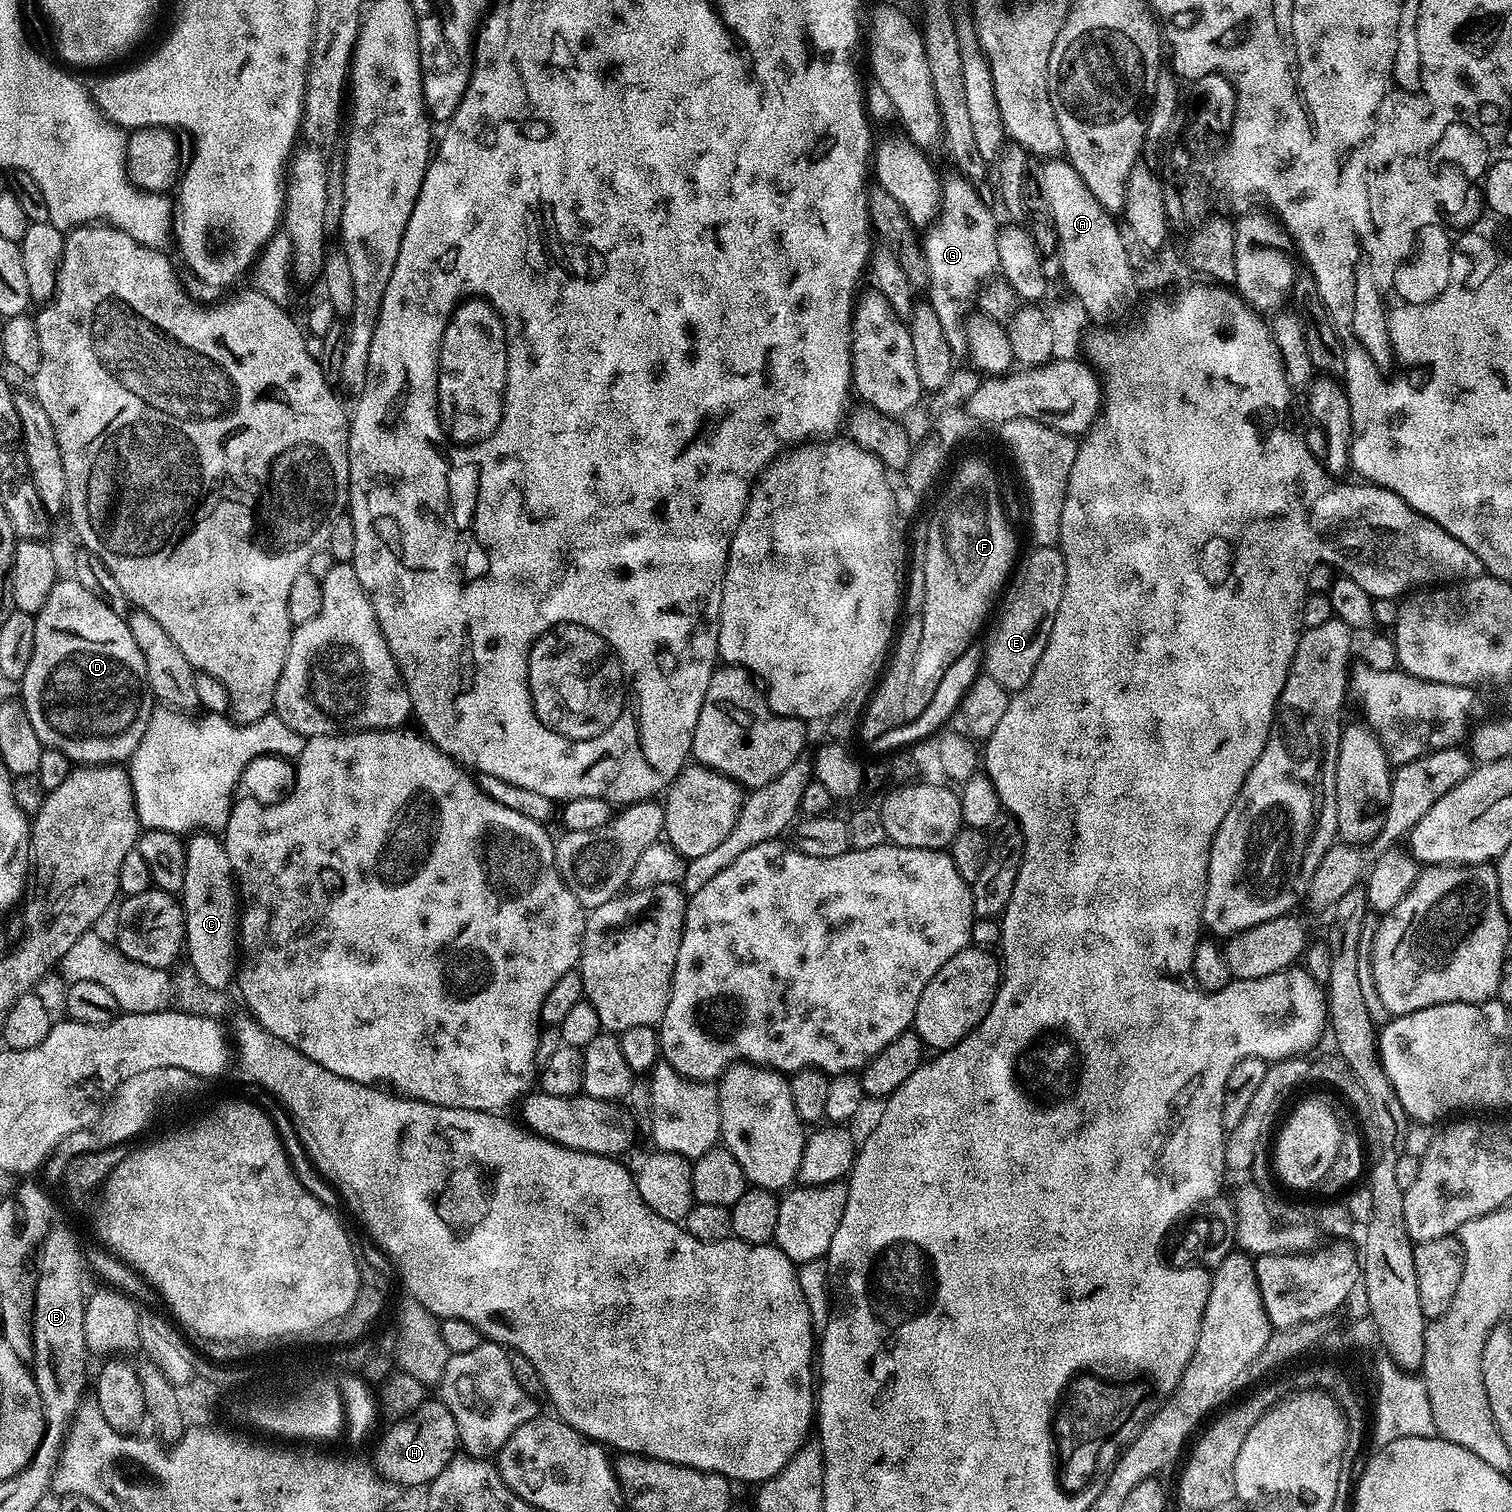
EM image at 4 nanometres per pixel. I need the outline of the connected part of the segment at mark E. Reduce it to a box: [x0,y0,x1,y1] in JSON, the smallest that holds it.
[982,546,1066,694]

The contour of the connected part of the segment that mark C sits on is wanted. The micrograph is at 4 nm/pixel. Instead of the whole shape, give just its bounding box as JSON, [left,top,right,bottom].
[182,834,238,989]

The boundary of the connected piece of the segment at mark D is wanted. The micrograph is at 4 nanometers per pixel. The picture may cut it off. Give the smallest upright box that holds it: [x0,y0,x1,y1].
[19,578,154,766]

